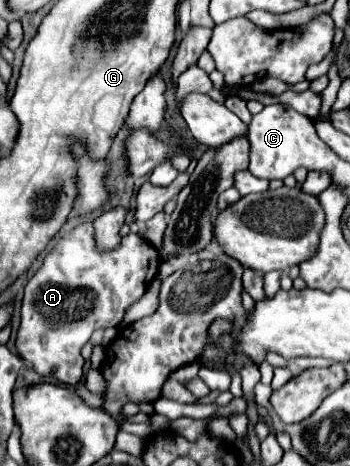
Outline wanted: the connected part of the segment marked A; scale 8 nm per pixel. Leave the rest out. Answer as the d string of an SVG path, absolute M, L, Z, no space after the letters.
M82 223L78 225L66 239L62 239L54 251L46 257L44 265L38 269L38 273L26 283L24 289L24 299L22 299L22 325L18 329L18 339L16 347L22 359L32 363L34 371L42 377L56 379L62 385L74 387L82 379L82 369L84 369L84 357L82 357L82 347L84 343L92 337L92 333L100 327L116 327L122 317L126 307L130 307L136 299L144 295L148 285L156 279L160 273L160 263L162 257L160 253L140 235L126 235L122 239L122 245L112 251L112 253L94 253L92 249L84 247L94 247L92 239L92 223Z

